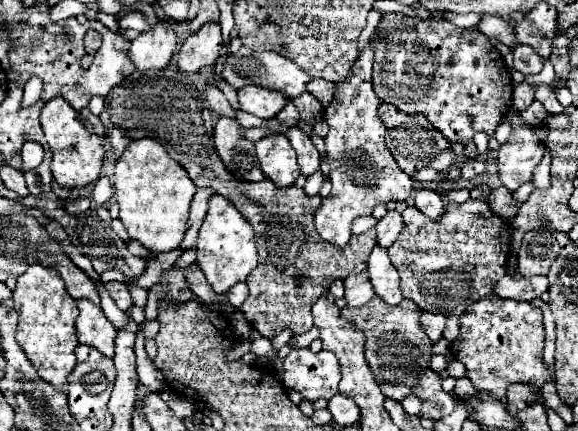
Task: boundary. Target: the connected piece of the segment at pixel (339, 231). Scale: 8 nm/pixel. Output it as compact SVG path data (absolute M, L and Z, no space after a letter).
M374 33L368 41L368 47L360 53L352 67L352 75L336 83L334 99L324 109L324 119L330 125L326 141L326 161L330 165L330 181L332 191L322 205L314 213L316 231L320 237L336 247L346 247L352 239L352 223L362 215L372 215L374 207L380 203L396 203L406 201L414 193L412 179L400 171L396 159L388 151L384 143L384 121L380 119L378 107L380 99L376 99L372 87L372 63L374 63L374 43L378 35Z

